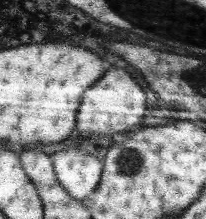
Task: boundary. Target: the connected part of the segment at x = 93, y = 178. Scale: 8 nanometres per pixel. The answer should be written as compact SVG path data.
M68 147L54 153L52 159L58 181L74 198L82 202L94 193L103 169L95 155L79 147Z

